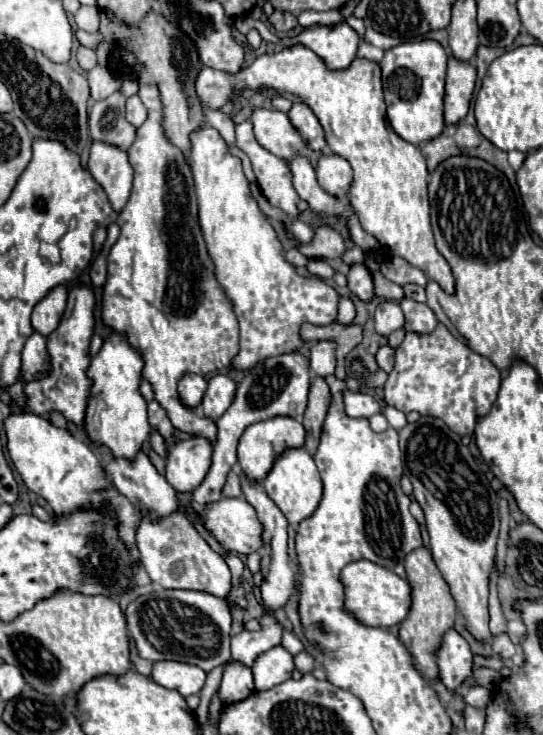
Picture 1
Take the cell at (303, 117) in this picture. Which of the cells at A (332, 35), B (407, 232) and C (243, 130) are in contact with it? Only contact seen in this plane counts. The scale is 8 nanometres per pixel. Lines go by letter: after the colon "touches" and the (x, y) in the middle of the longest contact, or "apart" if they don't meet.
A: apart
B: touches (317, 119)
C: apart

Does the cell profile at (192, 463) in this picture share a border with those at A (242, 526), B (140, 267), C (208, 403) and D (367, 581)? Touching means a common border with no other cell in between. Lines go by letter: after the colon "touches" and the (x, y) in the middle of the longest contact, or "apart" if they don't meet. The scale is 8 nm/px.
A: apart
B: touches (203, 436)
C: apart
D: apart

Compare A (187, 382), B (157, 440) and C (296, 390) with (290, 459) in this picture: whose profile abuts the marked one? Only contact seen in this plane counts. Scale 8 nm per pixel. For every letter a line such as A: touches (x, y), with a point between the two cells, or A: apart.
A: apart
B: apart
C: apart

